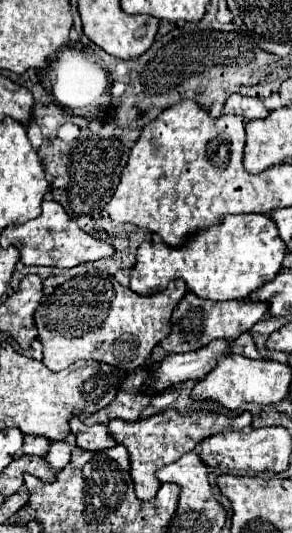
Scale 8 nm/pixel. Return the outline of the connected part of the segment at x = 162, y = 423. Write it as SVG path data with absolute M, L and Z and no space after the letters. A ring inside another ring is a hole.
M167 409L163 413L151 415L147 419L141 421L133 421L127 423L123 419L111 419L109 421L109 433L115 435L117 443L125 445L131 457L131 475L133 475L133 483L135 483L135 491L139 499L151 499L155 497L157 489L161 487L159 479L155 477L155 473L177 461L183 453L193 451L197 447L197 443L201 443L203 439L219 433L219 431L245 431L251 427L251 413L243 411L241 415L219 415L215 411L207 411L207 409L189 409L185 415L181 415L177 409Z

